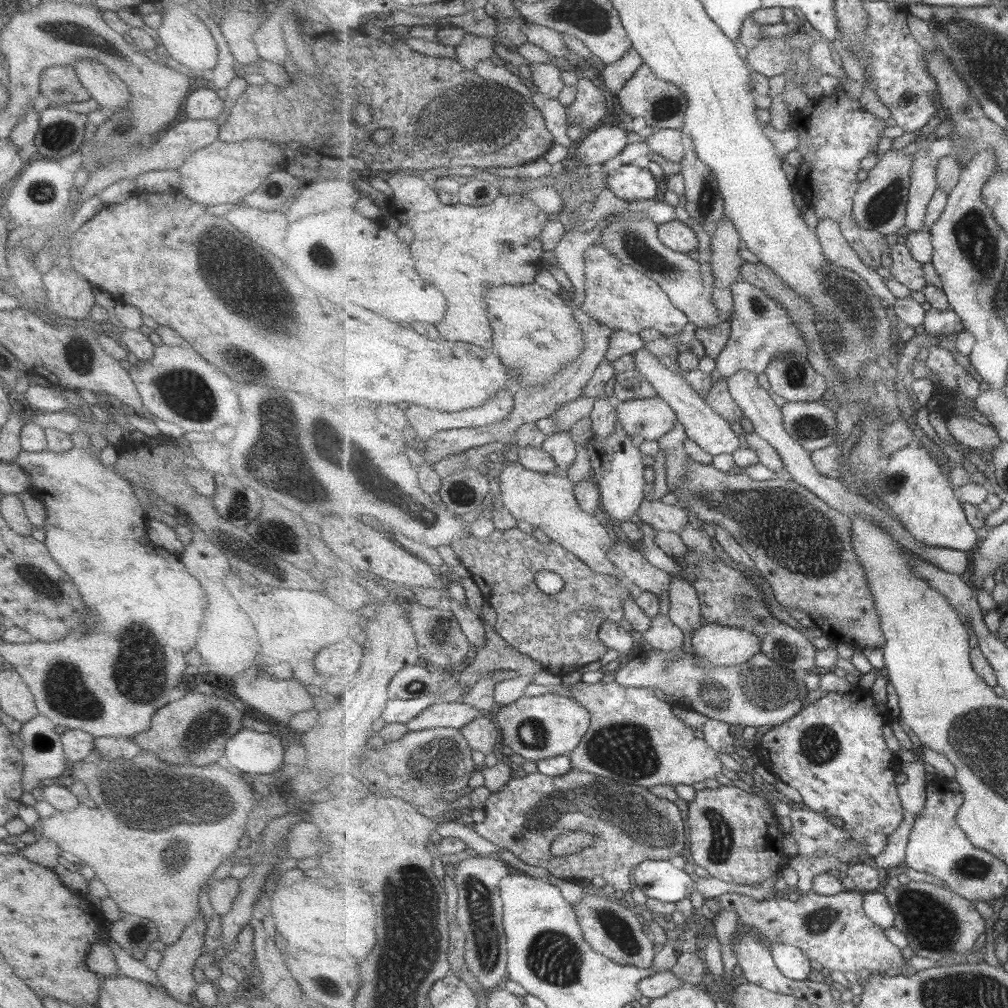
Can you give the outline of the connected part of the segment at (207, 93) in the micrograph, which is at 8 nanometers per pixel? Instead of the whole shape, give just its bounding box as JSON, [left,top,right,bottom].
[185,85,223,120]

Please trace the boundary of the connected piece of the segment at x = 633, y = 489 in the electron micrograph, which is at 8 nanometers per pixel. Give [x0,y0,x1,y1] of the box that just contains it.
[587,420,645,521]

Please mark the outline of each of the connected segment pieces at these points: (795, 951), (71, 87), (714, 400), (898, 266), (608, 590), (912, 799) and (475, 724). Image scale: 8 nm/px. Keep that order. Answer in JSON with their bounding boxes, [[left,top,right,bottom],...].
[[771,943,811,981],[38,66,90,107],[705,377,746,424],[887,243,929,292],[451,526,635,676],[898,761,928,816],[462,715,499,756]]

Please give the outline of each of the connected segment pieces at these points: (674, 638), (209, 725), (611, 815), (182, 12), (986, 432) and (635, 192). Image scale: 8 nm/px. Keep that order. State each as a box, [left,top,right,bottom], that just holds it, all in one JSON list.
[[643,615,685,653],[131,691,241,764],[475,768,685,894],[156,4,218,77],[944,413,1003,454],[606,161,663,202]]

